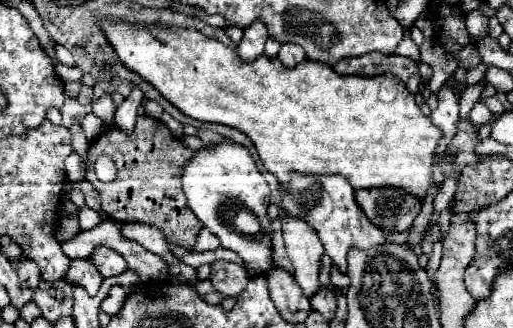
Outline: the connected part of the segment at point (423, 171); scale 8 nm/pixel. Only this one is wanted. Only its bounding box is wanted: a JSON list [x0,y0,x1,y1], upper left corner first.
[103,21,483,199]

